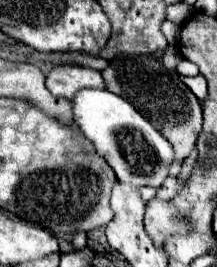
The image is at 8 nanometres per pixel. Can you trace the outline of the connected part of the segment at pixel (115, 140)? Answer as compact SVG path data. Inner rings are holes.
M84 88L72 98L74 122L80 126L84 136L94 144L108 166L116 172L120 182L128 182L136 188L152 186L160 188L168 176L168 168L174 158L170 142L124 98L96 88Z

